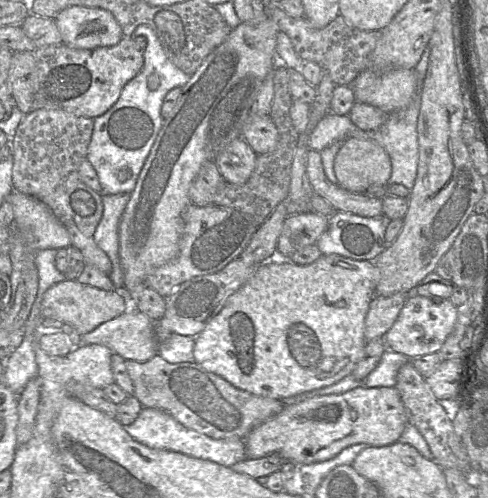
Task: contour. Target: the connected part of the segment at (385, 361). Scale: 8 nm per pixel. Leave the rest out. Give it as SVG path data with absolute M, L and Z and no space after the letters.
M386 347L376 368L363 380L367 388L395 387L397 374L402 365L412 363L412 359L404 354L393 352Z

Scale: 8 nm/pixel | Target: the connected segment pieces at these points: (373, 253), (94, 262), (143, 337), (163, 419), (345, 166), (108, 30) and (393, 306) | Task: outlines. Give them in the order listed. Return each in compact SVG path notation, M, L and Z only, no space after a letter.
M334 212L328 218L327 229L315 242L322 255L340 255L355 260L373 261L388 246L384 234L387 220L381 217L363 217L348 212Z
M38 109L27 114L12 140L13 191L35 197L45 203L67 229L71 246L79 249L86 264L110 274L112 263L94 241L94 233L103 215L102 195L87 186L79 176L80 164L87 160L87 150L94 129L94 119L80 117L60 109Z
M131 307L82 335L82 345L100 344L125 360L145 362L158 354L155 322Z
M142 407L137 419L129 426L124 426L124 428L135 441L152 449L178 452L226 467L232 467L234 464L247 459L245 440L239 438L213 439L186 428L171 415L158 409Z
M358 138L346 139L334 159L337 185L358 194L372 186L386 186L391 175L391 161L377 143Z
M71 6L54 18L62 44L74 49L112 47L123 38L111 12L101 8Z
M397 292L389 296L375 295L365 318L364 335L367 342L383 338L395 322L408 293Z

